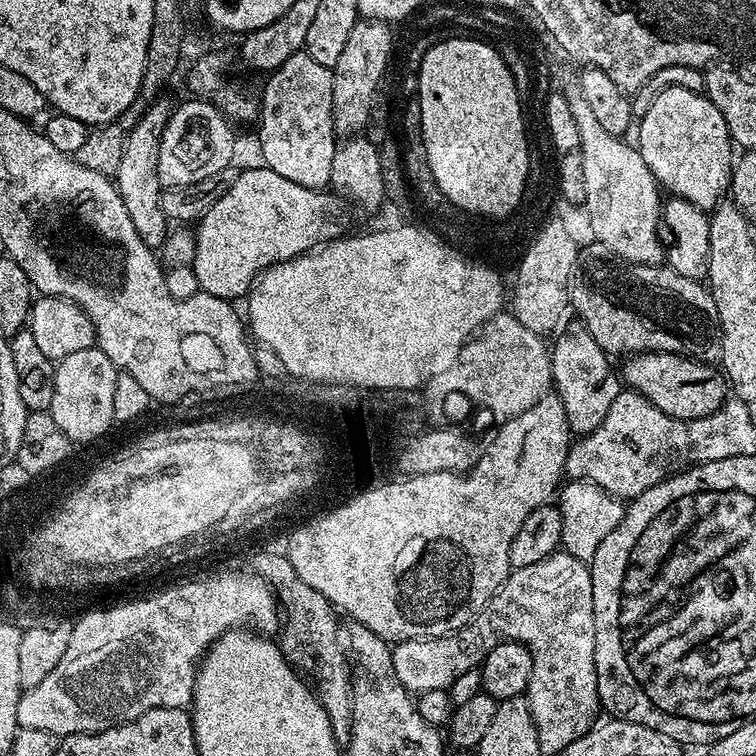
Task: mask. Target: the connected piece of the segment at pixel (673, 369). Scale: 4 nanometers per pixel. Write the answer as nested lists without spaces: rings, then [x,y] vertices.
[[[638,352],[629,355],[625,360],[628,361],[624,364],[624,372],[622,368],[623,383],[631,391],[642,394],[653,406],[658,410],[662,410],[662,414],[666,414],[670,418],[678,418],[679,420],[706,418],[723,406],[730,392],[725,377],[717,369],[716,373],[710,365],[703,364],[700,360],[691,360],[688,354],[678,352]]]

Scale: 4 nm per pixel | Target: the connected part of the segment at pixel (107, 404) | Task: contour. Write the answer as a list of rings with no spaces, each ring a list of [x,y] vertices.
[[[98,347],[78,350],[75,354],[66,354],[66,358],[58,361],[54,374],[54,402],[50,411],[54,422],[58,422],[62,434],[66,434],[69,440],[77,445],[84,444],[87,440],[96,440],[99,436],[106,435],[108,427],[113,427],[114,382],[117,375],[118,370],[114,366],[114,362],[110,362],[110,358],[106,358],[106,354]]]

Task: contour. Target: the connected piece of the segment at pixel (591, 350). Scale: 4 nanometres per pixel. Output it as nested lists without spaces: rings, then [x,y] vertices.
[[[575,326],[564,332],[556,341],[551,341],[552,384],[555,395],[560,397],[562,410],[566,414],[569,429],[583,438],[606,418],[606,410],[614,406],[614,398],[622,391],[622,380],[612,369],[609,353],[594,342],[594,338],[583,326]]]

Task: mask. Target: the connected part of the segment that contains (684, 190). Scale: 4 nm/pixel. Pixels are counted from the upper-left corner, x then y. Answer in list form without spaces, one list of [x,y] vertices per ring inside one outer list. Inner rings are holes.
[[[671,88],[670,90],[662,90],[662,94],[658,94],[658,98],[654,98],[654,102],[650,102],[650,106],[646,110],[646,114],[639,117],[638,126],[640,124],[640,141],[638,147],[642,154],[642,162],[646,162],[646,166],[650,166],[650,170],[654,174],[657,184],[661,189],[667,190],[672,196],[680,196],[686,202],[690,202],[694,206],[705,210],[715,209],[716,205],[725,199],[726,193],[729,191],[732,183],[732,165],[734,163],[734,145],[732,143],[732,135],[728,132],[726,126],[726,118],[722,118],[722,114],[718,114],[718,106],[714,106],[714,102],[710,102],[703,92],[695,92],[694,90],[682,90],[681,88]]]

